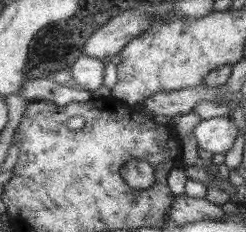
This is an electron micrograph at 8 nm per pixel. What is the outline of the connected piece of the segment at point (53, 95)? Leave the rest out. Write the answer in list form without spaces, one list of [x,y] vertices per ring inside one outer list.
[[[53,78],[26,79],[24,88],[26,91],[23,91],[21,96],[29,102],[43,100],[57,103],[60,106],[68,106],[72,102],[86,103],[94,99],[92,92],[73,89],[54,81]]]

